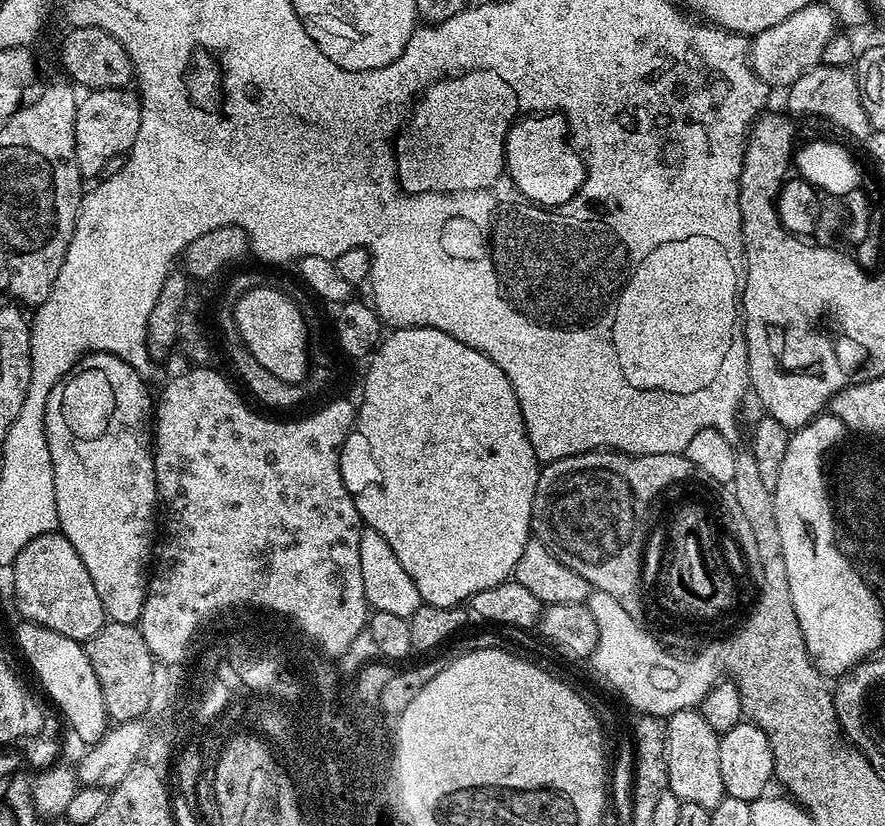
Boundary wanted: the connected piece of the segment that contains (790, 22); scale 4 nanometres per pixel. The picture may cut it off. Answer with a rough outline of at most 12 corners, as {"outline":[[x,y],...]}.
{"outline":[[810,2],[750,40],[752,73],[787,89],[824,59],[834,15]]}

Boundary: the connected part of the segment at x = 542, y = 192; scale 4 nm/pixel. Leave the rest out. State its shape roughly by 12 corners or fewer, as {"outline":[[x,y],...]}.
{"outline":[[557,112],[512,124],[505,169],[517,193],[560,206],[586,165]]}

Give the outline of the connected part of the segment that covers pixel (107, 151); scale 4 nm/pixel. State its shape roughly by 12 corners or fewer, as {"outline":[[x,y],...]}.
{"outline":[[98,88],[76,106],[74,142],[81,177],[138,138],[140,98]]}

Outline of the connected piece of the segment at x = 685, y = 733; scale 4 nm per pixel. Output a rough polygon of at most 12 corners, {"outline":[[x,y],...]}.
{"outline":[[696,708],[667,717],[667,791],[713,809],[721,733]]}

